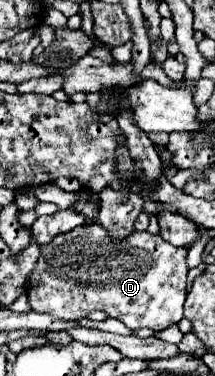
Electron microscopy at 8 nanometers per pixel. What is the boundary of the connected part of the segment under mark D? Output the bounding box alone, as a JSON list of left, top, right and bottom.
[28,223,188,331]

